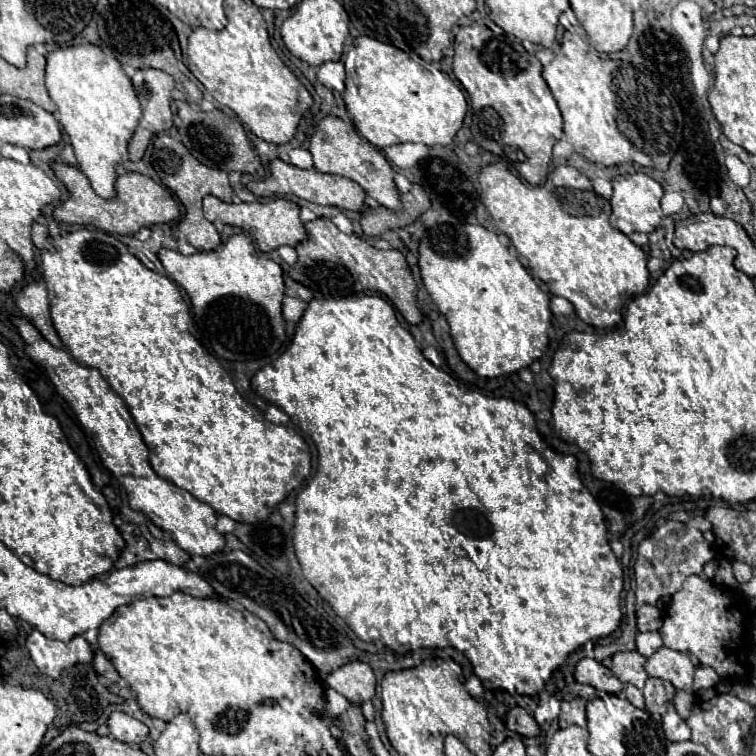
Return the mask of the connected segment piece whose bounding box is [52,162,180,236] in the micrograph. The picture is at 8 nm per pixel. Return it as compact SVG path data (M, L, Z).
M54 162L52 170L56 174L56 178L68 188L70 198L54 208L54 218L56 222L66 222L66 224L82 224L82 226L96 226L104 232L110 234L136 234L140 228L144 226L154 226L154 224L168 224L180 218L180 208L174 200L174 196L170 194L168 188L156 184L152 178L142 176L138 172L128 172L124 176L118 176L116 180L116 198L114 200L104 200L100 198L88 178L72 168L72 166L64 166Z

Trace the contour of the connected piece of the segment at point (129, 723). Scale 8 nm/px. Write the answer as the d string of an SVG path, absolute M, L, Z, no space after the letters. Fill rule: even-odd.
M112 712L106 724L108 724L110 736L126 744L140 744L148 736L148 728L140 720L124 712Z

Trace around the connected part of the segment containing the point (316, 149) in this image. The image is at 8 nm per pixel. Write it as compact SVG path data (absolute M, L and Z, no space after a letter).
M336 116L324 118L316 126L316 132L310 140L310 154L314 158L314 166L318 172L350 178L350 180L358 182L364 188L364 192L368 196L376 198L382 206L386 206L390 210L402 210L402 202L400 202L400 194L394 184L394 170L392 170L390 162L384 158L384 154L380 150L376 150L370 142L366 142L362 136L358 136L358 132L352 126L348 126L344 120L336 118Z

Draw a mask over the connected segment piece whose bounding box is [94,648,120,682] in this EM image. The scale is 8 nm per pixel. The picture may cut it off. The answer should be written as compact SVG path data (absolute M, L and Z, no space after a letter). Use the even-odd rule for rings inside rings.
M100 648L94 650L94 668L98 674L102 674L104 678L108 678L110 682L118 682L120 680L120 674L118 670L114 668L114 664L104 656L104 652Z

